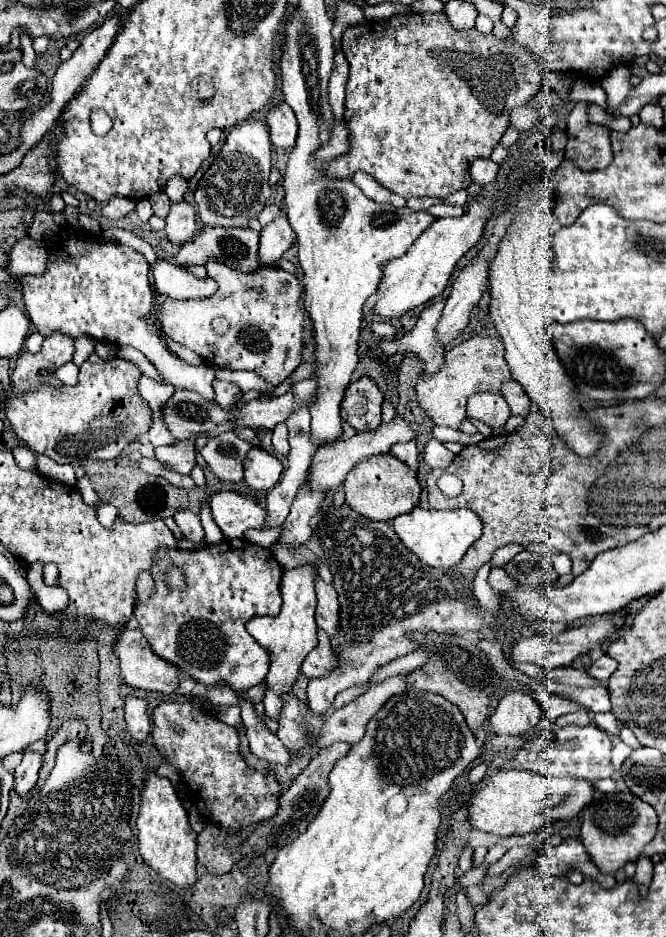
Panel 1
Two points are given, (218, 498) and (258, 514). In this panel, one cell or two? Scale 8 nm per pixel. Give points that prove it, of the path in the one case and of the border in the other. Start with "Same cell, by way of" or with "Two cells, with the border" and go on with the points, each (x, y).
Same cell, by way of (237, 506)

